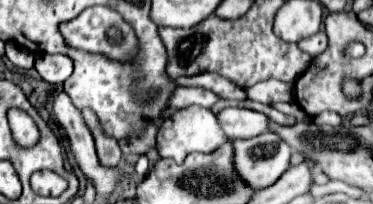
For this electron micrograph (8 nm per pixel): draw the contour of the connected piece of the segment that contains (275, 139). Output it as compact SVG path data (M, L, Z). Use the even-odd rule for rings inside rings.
M276 132L256 136L252 140L236 140L236 166L240 168L240 176L244 176L248 184L256 184L256 188L266 188L276 182L288 170L290 156L292 148L288 148L288 144L284 144Z

